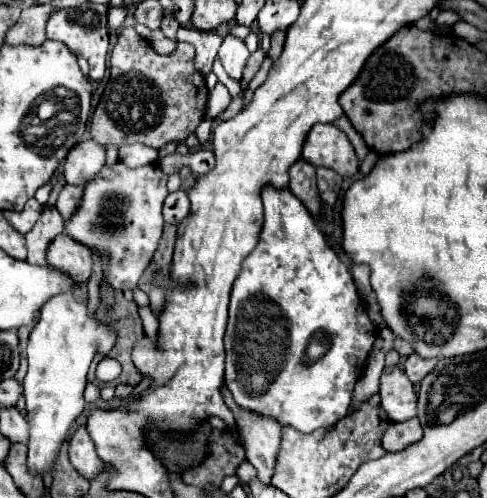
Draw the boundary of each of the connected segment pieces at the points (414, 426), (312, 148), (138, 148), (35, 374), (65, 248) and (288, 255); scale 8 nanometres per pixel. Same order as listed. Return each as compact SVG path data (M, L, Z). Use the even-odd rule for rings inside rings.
M412 418L406 422L398 422L398 424L390 422L380 444L386 452L400 452L408 448L410 444L418 442L420 438L422 438L422 426L416 418Z
M316 124L310 130L302 158L316 168L322 166L334 170L342 178L352 178L360 166L350 140L334 124Z
M144 144L122 146L120 148L120 160L124 160L124 164L128 164L130 168L146 166L146 164L152 164L158 160L158 150L144 146Z
M70 290L52 296L40 314L40 322L30 334L28 340L28 374L24 378L24 398L26 398L26 412L30 424L30 442L28 442L28 466L32 472L48 472L54 466L58 448L62 446L72 422L84 410L84 388L86 388L86 374L90 362L96 354L108 356L108 352L116 346L116 332L108 324L100 324L96 318L86 316L86 312L78 312L78 302L70 302Z
M60 234L48 248L48 262L52 268L70 276L76 284L86 284L92 276L92 254L82 244Z
M264 188L262 200L264 200L264 226L260 232L260 240L258 240L254 252L242 262L242 270L240 270L238 278L234 280L234 288L232 288L232 296L230 296L230 318L228 318L228 330L224 336L224 344L226 344L226 388L230 390L234 402L240 408L254 412L254 414L260 414L260 416L274 418L280 426L292 426L294 430L298 430L302 434L310 434L322 426L336 424L338 420L342 420L348 414L354 384L362 374L362 368L368 360L368 354L372 352L374 340L378 336L378 328L372 324L372 320L366 312L366 306L358 298L358 290L354 286L352 274L348 272L346 264L340 262L336 252L328 246L324 232L316 226L314 218L308 214L304 204L296 196L292 196L292 192L288 188L284 188L284 190Z

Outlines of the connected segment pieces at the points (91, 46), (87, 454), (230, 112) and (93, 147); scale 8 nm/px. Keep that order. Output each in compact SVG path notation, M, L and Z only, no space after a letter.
M82 4L80 8L66 8L54 12L48 20L46 38L64 42L70 52L84 56L90 62L90 80L102 80L106 70L106 54L108 54L108 6L104 4Z
M80 426L72 438L70 438L70 450L68 450L70 462L84 478L94 478L102 470L102 460L98 458L94 444L86 432L84 426Z
M240 94L240 96L232 98L232 102L230 102L228 110L226 110L226 112L222 112L222 114L218 116L218 120L228 120L230 116L236 116L236 114L242 110L242 106L244 106L244 94Z
M96 140L78 142L64 160L64 178L68 184L84 186L106 162L106 150Z

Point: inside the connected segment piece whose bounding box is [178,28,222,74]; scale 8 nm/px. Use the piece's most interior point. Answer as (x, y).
(206, 43)

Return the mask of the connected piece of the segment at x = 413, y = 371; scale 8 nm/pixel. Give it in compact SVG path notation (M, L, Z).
M412 354L406 358L406 364L404 364L404 370L410 378L410 382L420 382L428 372L432 372L432 368L436 366L436 358L422 358L418 354Z

